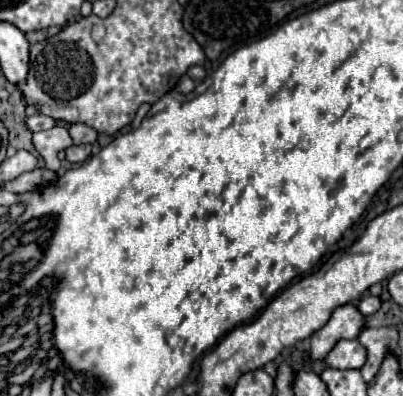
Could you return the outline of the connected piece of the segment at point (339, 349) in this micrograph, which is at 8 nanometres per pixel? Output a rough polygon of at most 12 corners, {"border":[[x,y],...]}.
{"border":[[341,340],[325,358],[337,370],[361,368],[367,360],[359,340]]}

